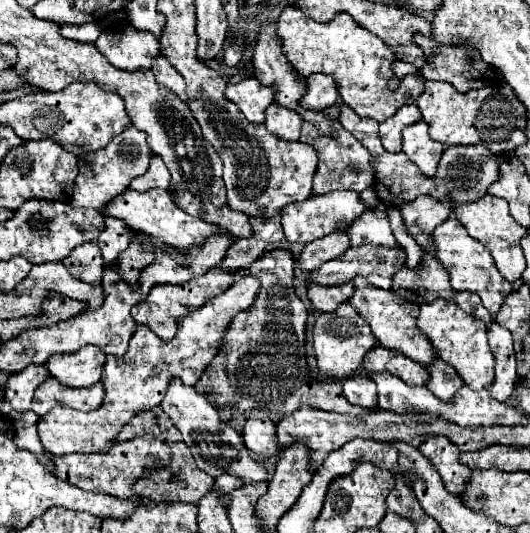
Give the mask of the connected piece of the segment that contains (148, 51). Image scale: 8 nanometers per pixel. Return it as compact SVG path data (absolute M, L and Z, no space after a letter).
M134 27L106 29L94 45L114 67L124 71L152 69L154 57L160 53L158 39Z

